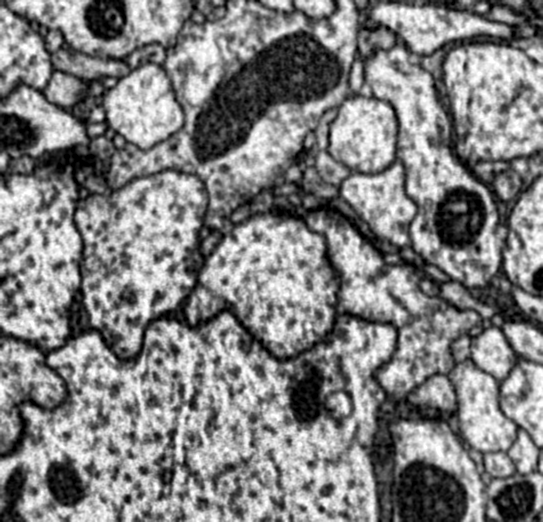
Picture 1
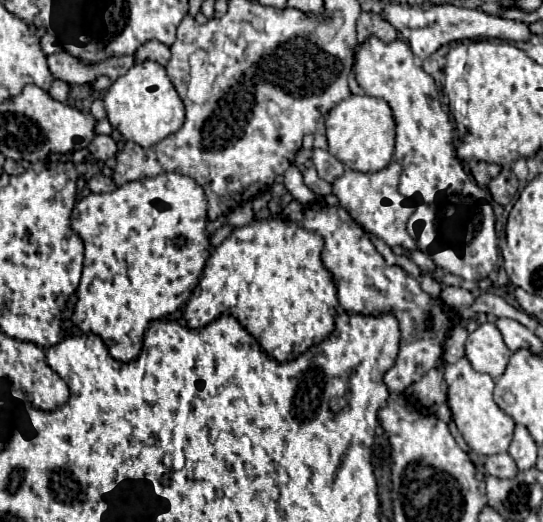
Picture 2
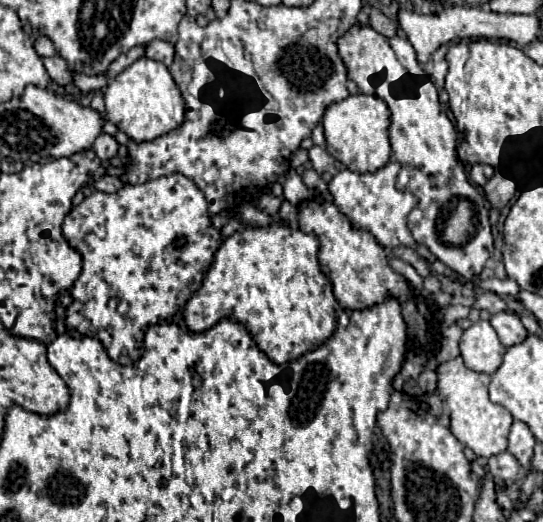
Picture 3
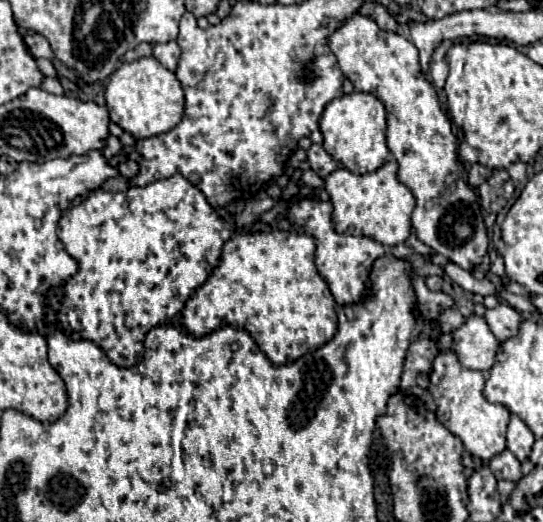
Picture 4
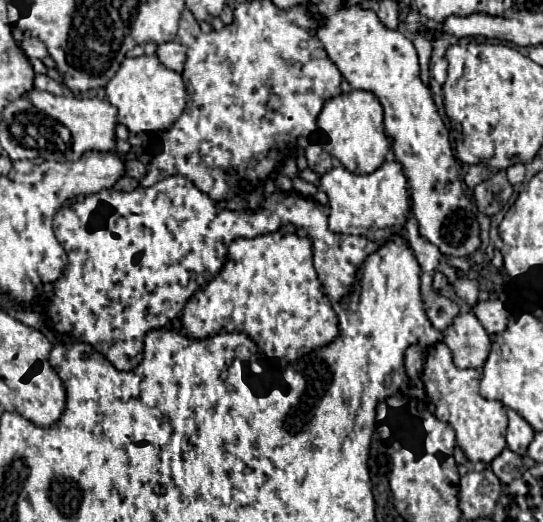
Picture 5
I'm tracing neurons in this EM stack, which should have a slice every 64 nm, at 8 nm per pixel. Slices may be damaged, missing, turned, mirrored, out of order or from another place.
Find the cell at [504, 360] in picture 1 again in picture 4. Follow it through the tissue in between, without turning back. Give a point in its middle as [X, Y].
[474, 346]

